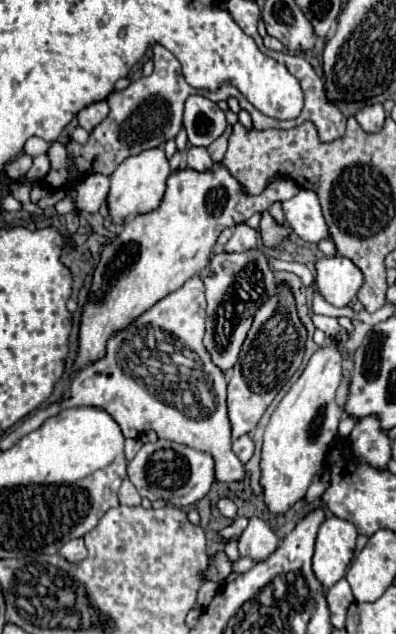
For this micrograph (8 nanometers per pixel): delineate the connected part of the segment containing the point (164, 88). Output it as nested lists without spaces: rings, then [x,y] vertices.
[[[153,46],[153,64],[155,70],[147,78],[139,78],[137,82],[129,84],[121,92],[113,92],[107,102],[109,102],[109,116],[89,134],[89,140],[85,144],[61,144],[53,142],[47,150],[51,168],[47,176],[41,180],[41,184],[47,190],[69,190],[71,180],[69,180],[69,170],[77,168],[77,172],[83,176],[87,174],[105,174],[111,176],[113,170],[129,156],[137,156],[145,150],[159,148],[167,140],[173,140],[177,132],[183,126],[183,104],[191,94],[197,94],[199,90],[191,88],[183,74],[181,74],[181,64],[179,60],[165,50],[163,46]]]

